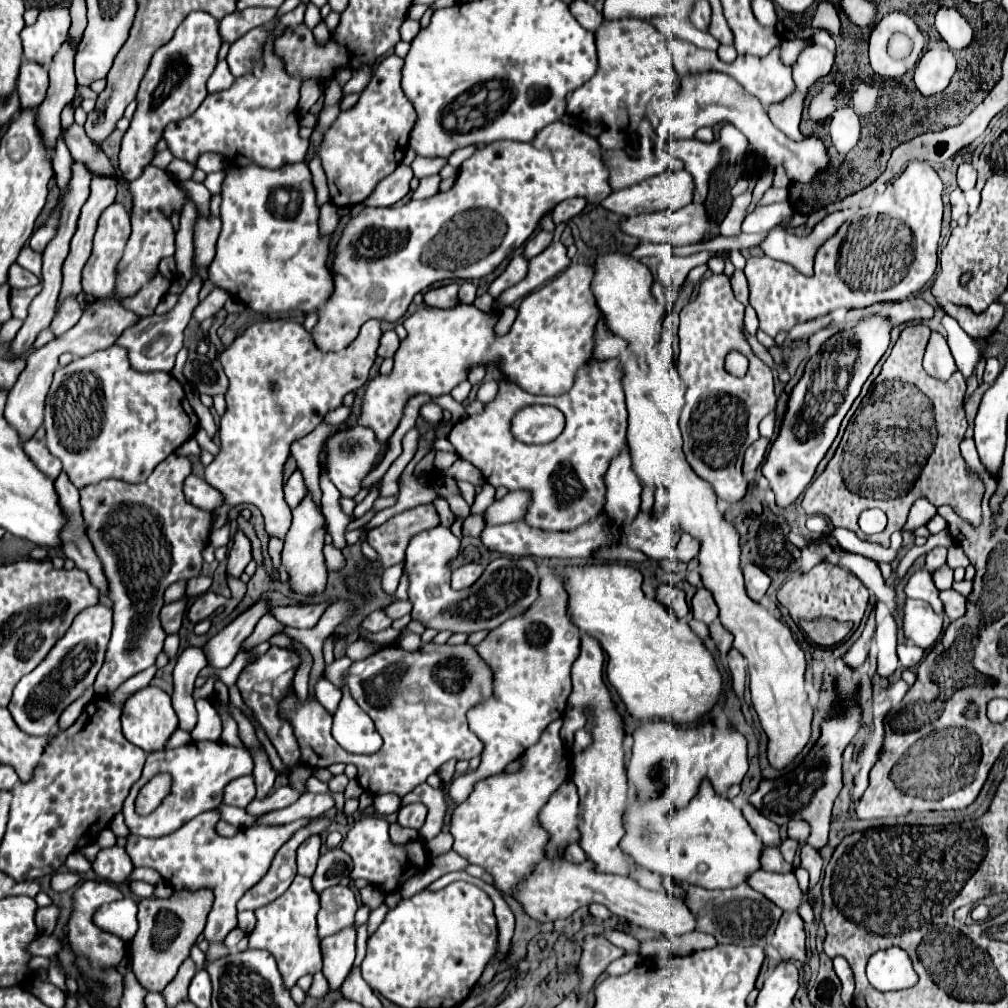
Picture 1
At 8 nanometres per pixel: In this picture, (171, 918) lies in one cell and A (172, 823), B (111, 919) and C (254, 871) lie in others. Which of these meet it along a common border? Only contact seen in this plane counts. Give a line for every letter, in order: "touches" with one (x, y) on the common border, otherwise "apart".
A: apart
B: touches (136, 921)
C: touches (211, 905)

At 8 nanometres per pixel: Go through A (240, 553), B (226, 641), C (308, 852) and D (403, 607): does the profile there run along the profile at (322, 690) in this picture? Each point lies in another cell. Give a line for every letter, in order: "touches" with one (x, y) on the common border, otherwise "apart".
A: apart
B: apart
C: apart
D: apart

